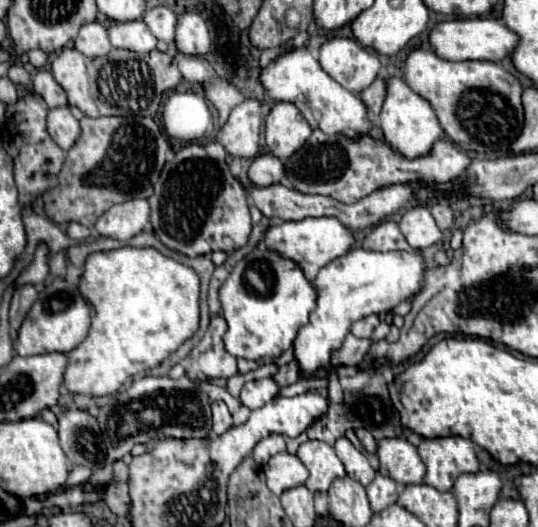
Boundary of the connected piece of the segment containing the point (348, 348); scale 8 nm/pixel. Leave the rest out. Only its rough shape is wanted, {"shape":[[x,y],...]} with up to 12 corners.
{"shape":[[347,335],[333,365],[363,363],[371,339]]}

